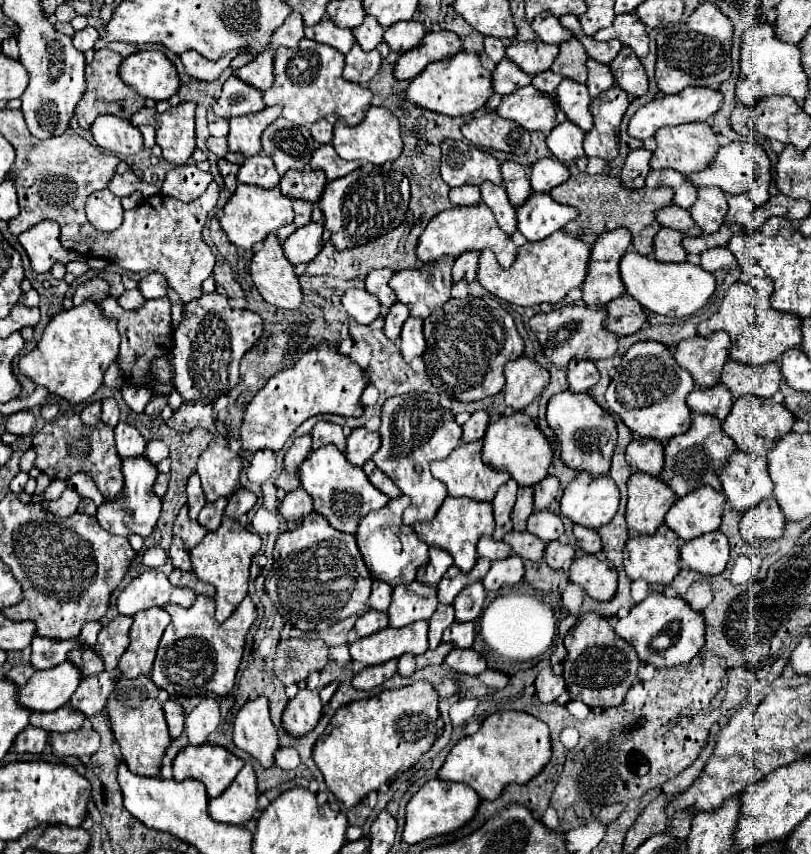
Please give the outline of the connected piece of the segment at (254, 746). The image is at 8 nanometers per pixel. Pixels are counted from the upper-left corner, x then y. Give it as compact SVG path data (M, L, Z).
M257 697L241 707L233 723L233 741L239 749L253 755L265 769L275 765L279 737L269 717L267 697Z

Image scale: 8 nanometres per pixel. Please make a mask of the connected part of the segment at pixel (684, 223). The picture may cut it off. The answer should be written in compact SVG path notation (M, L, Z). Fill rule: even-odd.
M667 205L663 209L659 209L655 213L657 221L663 225L663 227L669 227L669 229L677 229L685 235L693 235L693 237L699 237L701 235L701 229L699 225L693 221L691 213L685 211L685 209L679 209L677 205Z

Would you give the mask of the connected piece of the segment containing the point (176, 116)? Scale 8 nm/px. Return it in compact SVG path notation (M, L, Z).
M185 101L179 103L177 107L167 109L165 113L157 113L155 115L155 131L157 131L157 145L163 149L163 159L175 165L185 165L187 159L193 155L195 151L195 107L197 103L193 101Z

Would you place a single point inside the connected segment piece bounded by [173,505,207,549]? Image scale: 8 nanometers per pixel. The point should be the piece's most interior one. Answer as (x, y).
(191, 532)

